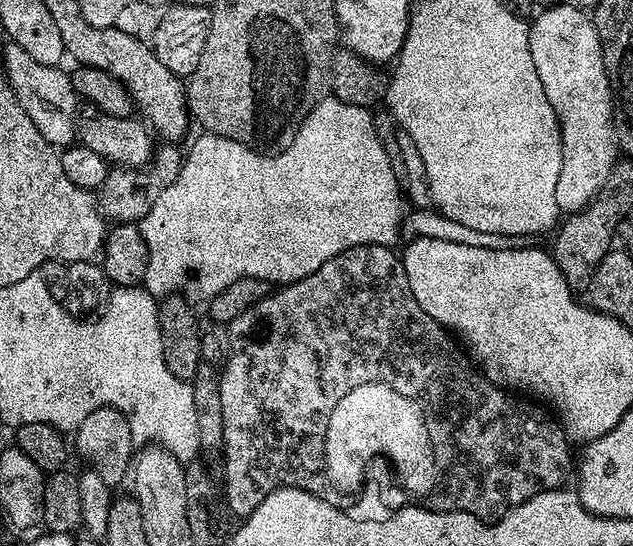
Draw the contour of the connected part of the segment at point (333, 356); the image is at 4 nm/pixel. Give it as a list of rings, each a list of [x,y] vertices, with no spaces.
[[[385,244],[353,246],[329,258],[329,262],[321,266],[321,270],[313,270],[313,274],[292,284],[276,287],[264,300],[258,300],[253,306],[237,314],[237,318],[231,320],[227,328],[226,347],[229,351],[221,368],[219,386],[223,415],[221,457],[223,456],[224,480],[221,480],[221,492],[225,497],[228,513],[232,517],[245,518],[253,514],[253,510],[257,510],[257,506],[261,506],[261,502],[265,502],[265,498],[278,488],[300,488],[312,492],[315,496],[329,497],[328,480],[323,480],[324,463],[323,460],[319,460],[319,432],[323,432],[323,424],[327,424],[327,412],[331,412],[331,404],[335,404],[335,400],[339,400],[339,396],[343,396],[343,392],[347,392],[351,384],[359,384],[359,380],[399,380],[399,388],[403,388],[403,392],[411,392],[411,396],[419,396],[419,400],[427,404],[427,416],[431,416],[432,450],[437,454],[438,467],[441,469],[435,481],[434,491],[429,496],[430,507],[437,512],[468,512],[484,522],[491,522],[519,504],[524,504],[537,492],[562,488],[568,483],[567,471],[570,468],[572,471],[573,468],[573,456],[571,460],[573,444],[564,432],[563,425],[546,407],[514,391],[500,388],[483,375],[469,359],[468,353],[453,339],[452,333],[433,318],[429,318],[429,314],[425,314],[421,306],[417,306],[417,298],[413,298],[413,290],[409,290],[409,278],[405,274],[400,253],[394,252],[395,250],[394,247]]]

